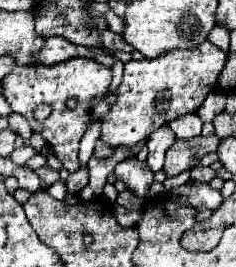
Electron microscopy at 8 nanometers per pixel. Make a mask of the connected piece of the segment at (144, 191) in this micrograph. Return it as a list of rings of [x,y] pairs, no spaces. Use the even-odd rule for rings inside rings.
[[[126,158],[114,166],[114,174],[118,180],[122,180],[138,198],[148,196],[148,188],[154,182],[152,170],[146,166],[146,162],[140,162],[138,158]]]

